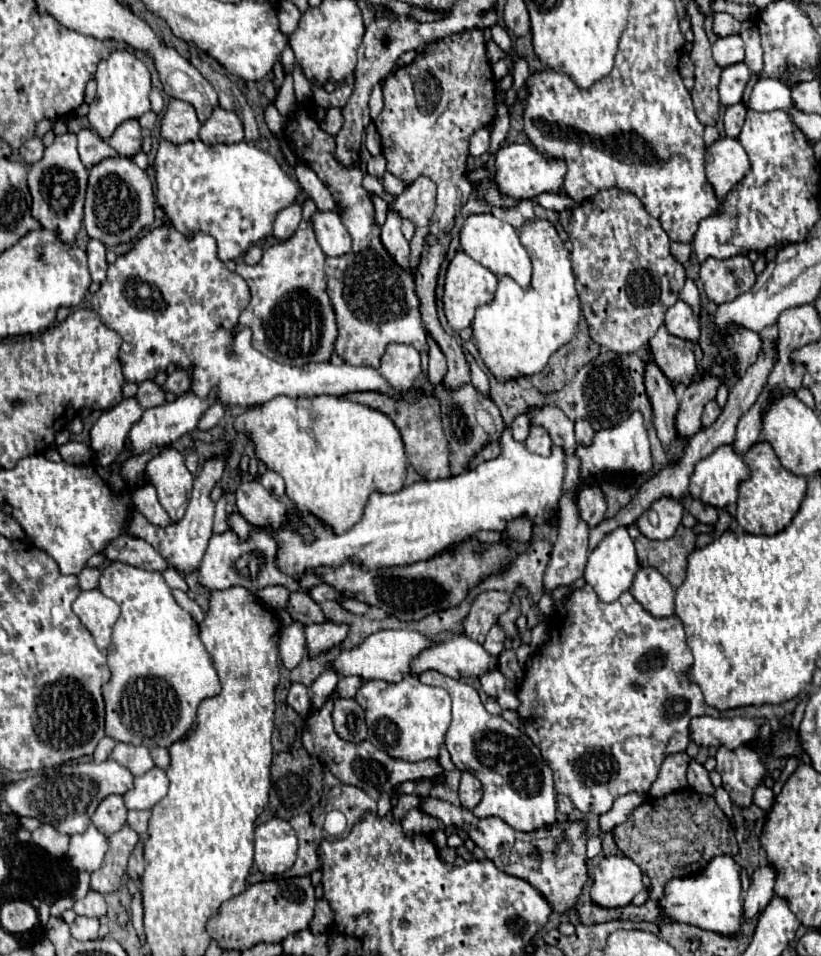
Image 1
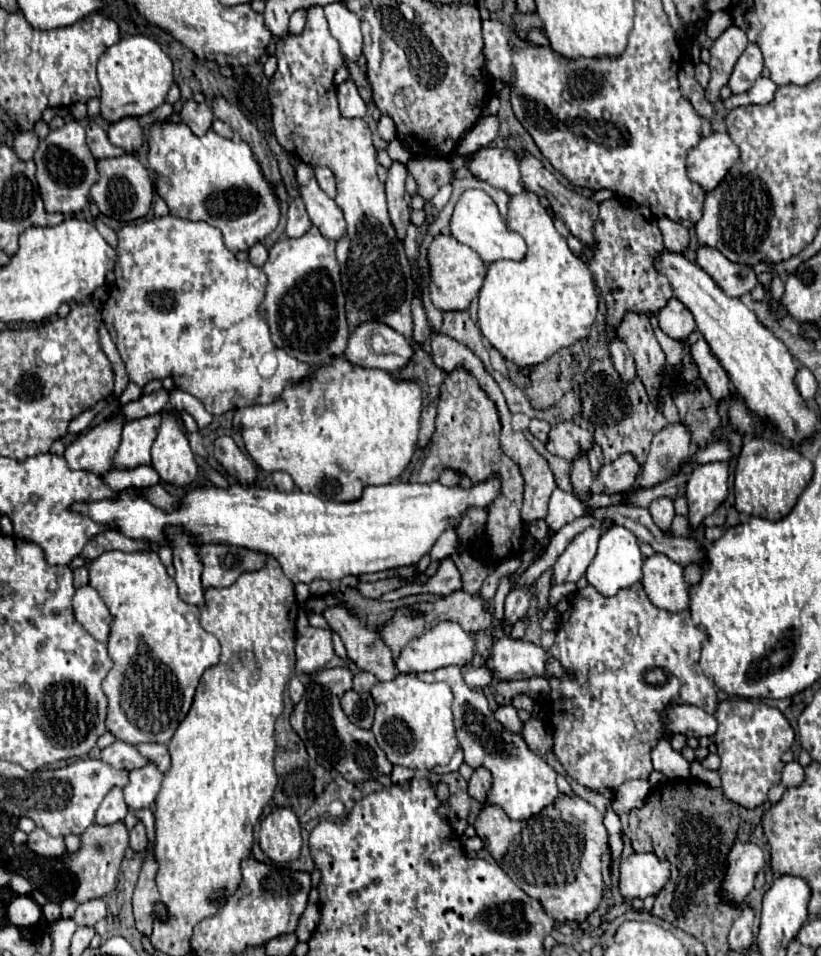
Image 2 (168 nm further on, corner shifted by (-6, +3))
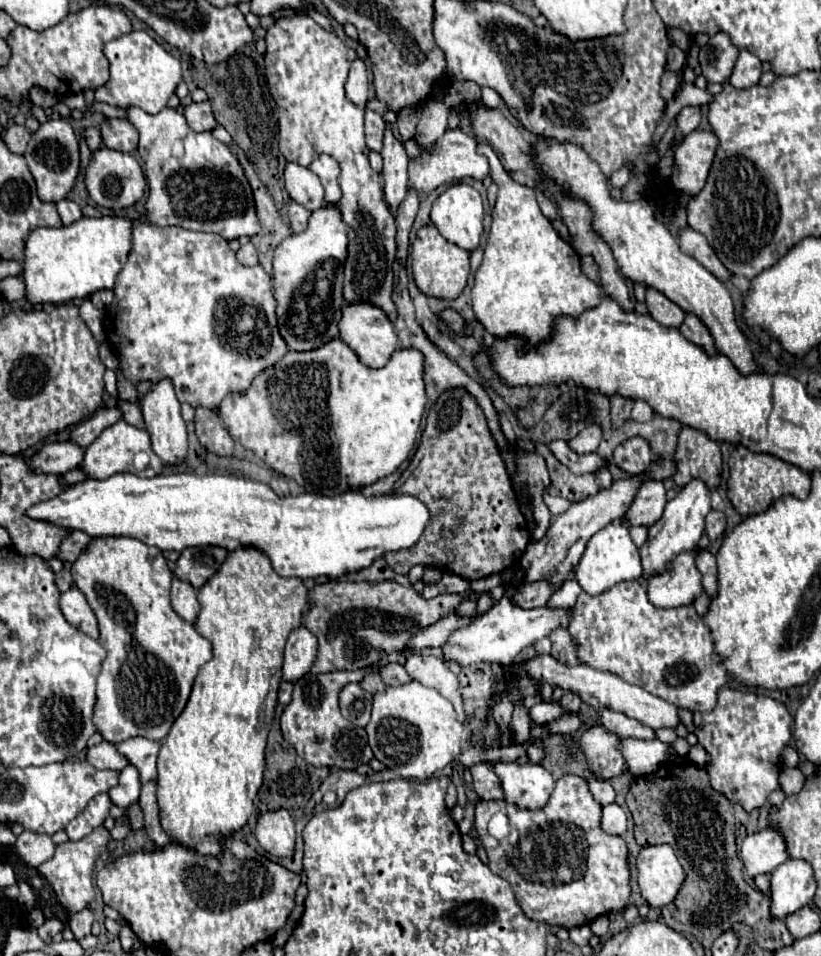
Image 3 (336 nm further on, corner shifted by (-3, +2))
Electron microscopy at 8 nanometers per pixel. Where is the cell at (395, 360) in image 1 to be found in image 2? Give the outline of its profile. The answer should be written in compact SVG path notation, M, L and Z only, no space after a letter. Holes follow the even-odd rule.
M366 322L350 336L344 358L354 366L394 372L404 368L412 360L414 352L414 346L390 326Z

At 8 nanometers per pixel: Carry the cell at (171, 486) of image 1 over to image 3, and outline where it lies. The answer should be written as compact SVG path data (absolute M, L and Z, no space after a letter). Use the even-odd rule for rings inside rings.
M169 377L153 383L151 391L141 401L141 411L143 411L143 419L145 419L145 429L151 437L151 447L159 455L159 459L167 465L181 463L187 457L187 431L185 431L185 421L181 417L179 401L175 397L173 383Z

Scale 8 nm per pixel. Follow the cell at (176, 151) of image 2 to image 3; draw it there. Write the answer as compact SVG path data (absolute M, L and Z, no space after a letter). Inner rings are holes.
M127 107L125 113L139 131L139 155L145 163L149 185L149 197L145 201L149 223L217 233L227 241L259 233L261 227L255 215L251 187L227 145L219 143L211 133L195 133L183 113L173 107L165 107L157 115L149 115L139 107Z

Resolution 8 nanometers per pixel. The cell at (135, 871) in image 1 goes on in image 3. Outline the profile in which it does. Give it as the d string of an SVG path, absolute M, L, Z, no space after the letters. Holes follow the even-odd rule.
M137 801L127 809L127 815L129 815L129 821L131 821L131 829L141 829L143 827L143 811L141 811Z

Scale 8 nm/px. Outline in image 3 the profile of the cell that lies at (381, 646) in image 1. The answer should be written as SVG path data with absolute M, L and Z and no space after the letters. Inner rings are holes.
M505 595L499 603L495 603L483 617L475 619L471 625L457 629L447 643L443 645L443 651L447 655L447 659L457 661L459 665L471 665L471 663L501 663L501 665L509 665L513 663L513 659L519 659L521 651L529 645L533 645L537 639L547 637L551 631L563 627L567 629L569 621L573 619L573 611L571 609L551 609L551 607L539 607L539 609L521 609L515 607L509 597Z

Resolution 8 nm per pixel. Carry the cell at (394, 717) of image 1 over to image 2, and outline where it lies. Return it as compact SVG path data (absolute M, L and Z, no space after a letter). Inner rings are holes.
M398 674L390 682L378 682L370 692L376 702L372 732L392 764L424 772L436 764L450 762L458 750L458 740L452 726L452 690L448 684L426 684L412 674Z

